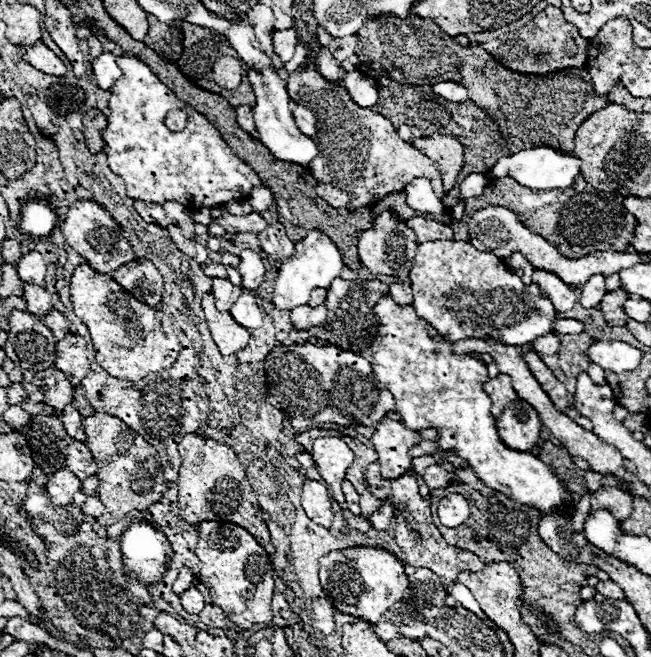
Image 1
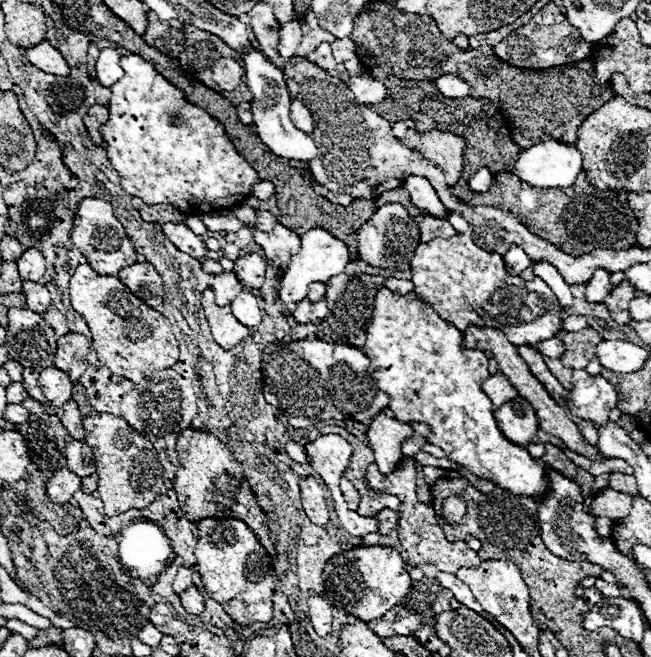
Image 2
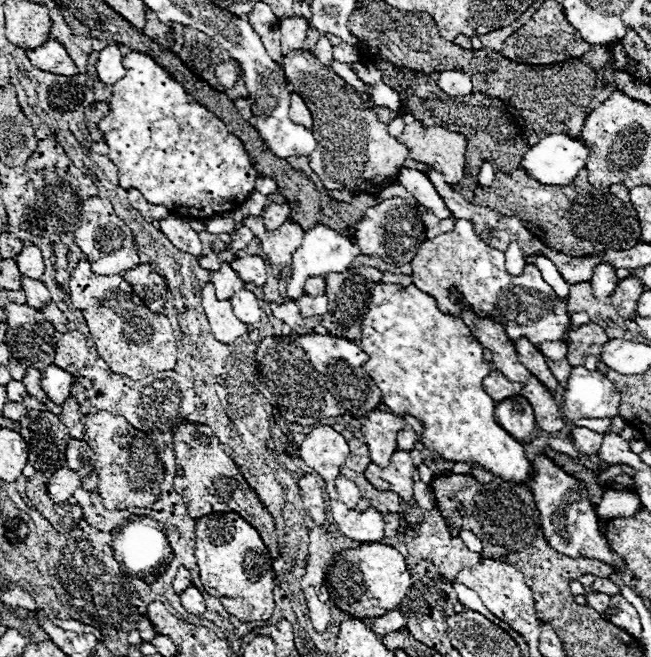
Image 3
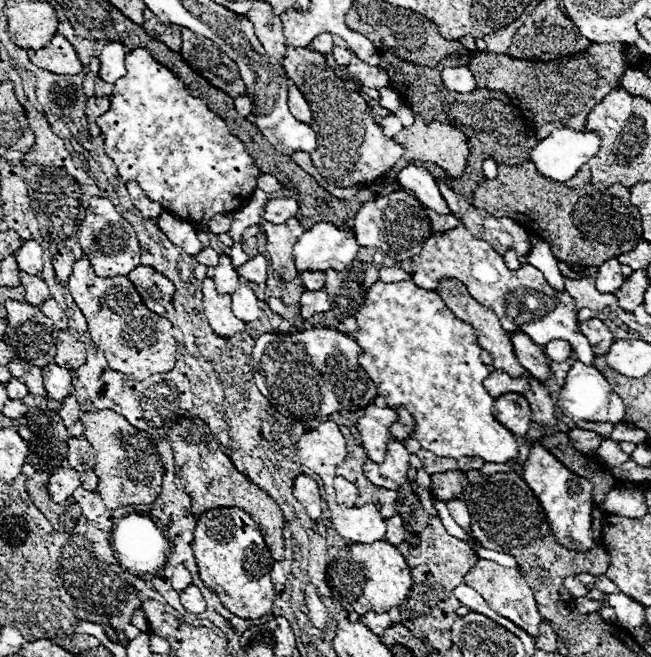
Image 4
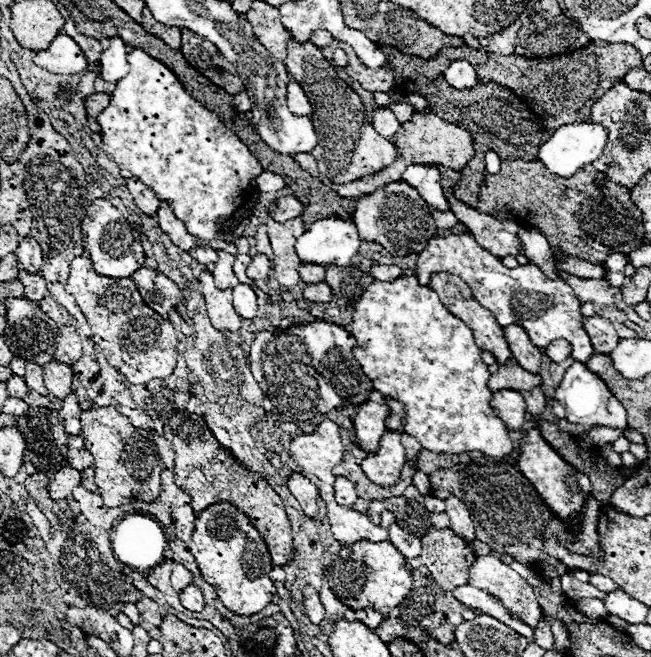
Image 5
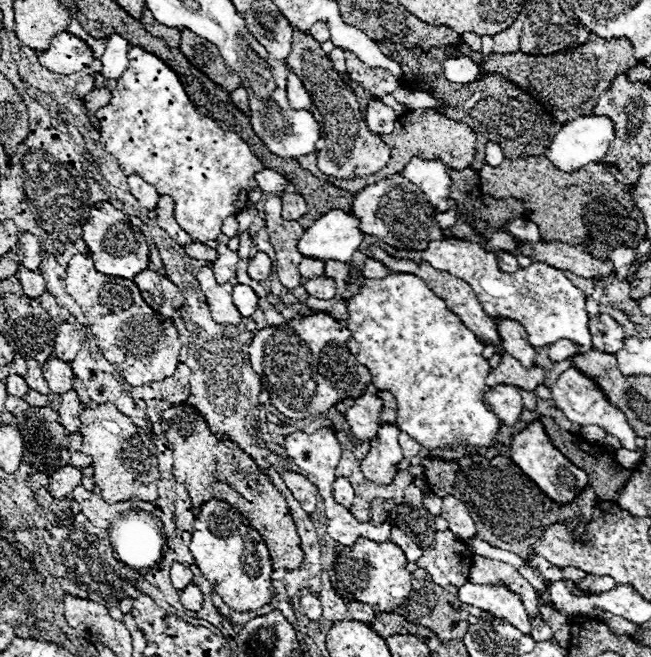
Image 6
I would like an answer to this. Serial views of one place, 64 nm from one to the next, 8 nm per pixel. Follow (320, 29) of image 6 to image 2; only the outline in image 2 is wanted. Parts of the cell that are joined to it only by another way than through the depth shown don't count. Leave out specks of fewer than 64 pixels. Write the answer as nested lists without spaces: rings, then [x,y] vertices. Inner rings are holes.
[[[322,42],[312,54],[310,54],[310,58],[308,60],[312,60],[314,64],[318,64],[322,70],[326,70],[328,74],[334,74],[336,72],[336,60],[334,60],[334,56],[332,56],[332,52],[330,52],[330,44],[328,42]]]

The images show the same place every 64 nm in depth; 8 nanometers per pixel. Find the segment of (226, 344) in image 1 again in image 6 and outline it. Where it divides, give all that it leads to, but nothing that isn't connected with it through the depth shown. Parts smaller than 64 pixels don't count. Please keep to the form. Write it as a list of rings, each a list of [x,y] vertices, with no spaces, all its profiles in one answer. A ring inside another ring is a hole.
[[[210,266],[200,268],[200,272],[198,272],[196,278],[200,282],[200,288],[202,288],[204,296],[206,296],[212,320],[218,322],[218,324],[238,326],[240,320],[242,320],[242,316],[236,310],[236,306],[232,304],[232,284],[222,284],[220,286],[214,280],[214,272],[212,272]]]

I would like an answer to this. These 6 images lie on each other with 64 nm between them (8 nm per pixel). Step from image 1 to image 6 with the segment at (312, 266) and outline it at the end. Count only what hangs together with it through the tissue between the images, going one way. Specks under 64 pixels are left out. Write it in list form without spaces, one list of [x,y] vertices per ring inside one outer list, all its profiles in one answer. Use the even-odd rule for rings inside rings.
[[[330,210],[310,228],[306,228],[302,238],[298,240],[298,252],[306,258],[316,258],[322,262],[350,262],[352,254],[358,250],[364,238],[358,224],[360,222],[356,222],[352,214]]]

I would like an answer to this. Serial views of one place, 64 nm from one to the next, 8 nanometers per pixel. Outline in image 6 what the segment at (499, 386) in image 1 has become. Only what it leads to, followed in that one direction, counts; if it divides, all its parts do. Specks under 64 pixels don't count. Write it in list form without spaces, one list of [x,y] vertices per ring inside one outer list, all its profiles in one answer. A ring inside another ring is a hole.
[[[502,354],[502,360],[498,364],[496,370],[490,370],[486,384],[490,388],[498,386],[498,384],[510,384],[516,388],[524,388],[524,390],[534,390],[538,384],[544,382],[544,370],[540,366],[534,368],[524,368],[516,358]]]

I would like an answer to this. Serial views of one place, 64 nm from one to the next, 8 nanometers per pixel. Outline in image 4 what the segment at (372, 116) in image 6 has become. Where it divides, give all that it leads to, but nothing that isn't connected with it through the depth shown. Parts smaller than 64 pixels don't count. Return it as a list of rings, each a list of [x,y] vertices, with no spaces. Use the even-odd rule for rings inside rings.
[[[388,116],[388,118],[384,118],[382,122],[380,122],[380,126],[382,126],[382,132],[386,134],[386,136],[396,136],[404,126],[402,126],[402,122],[398,120],[398,116]]]

